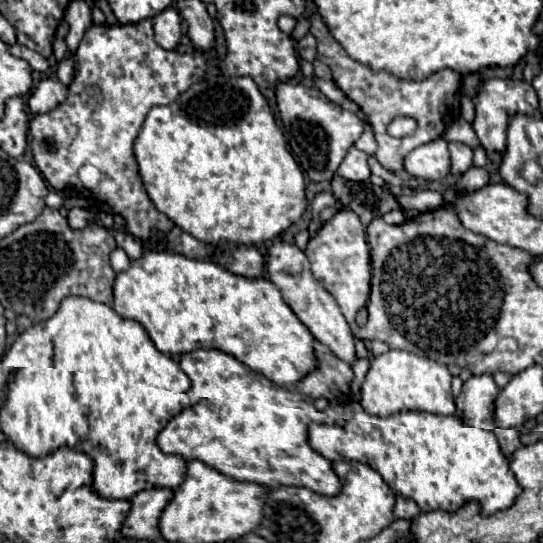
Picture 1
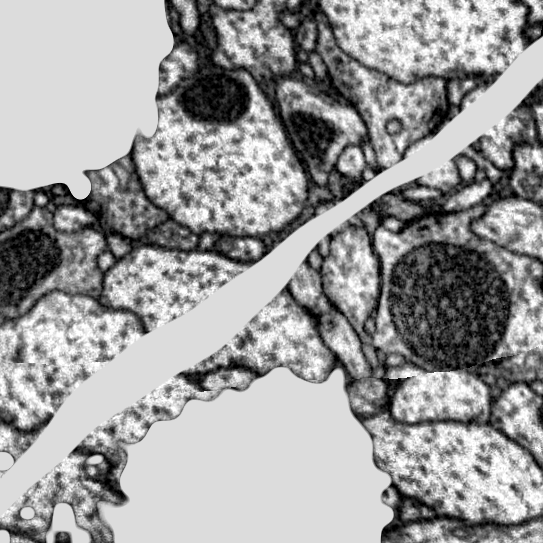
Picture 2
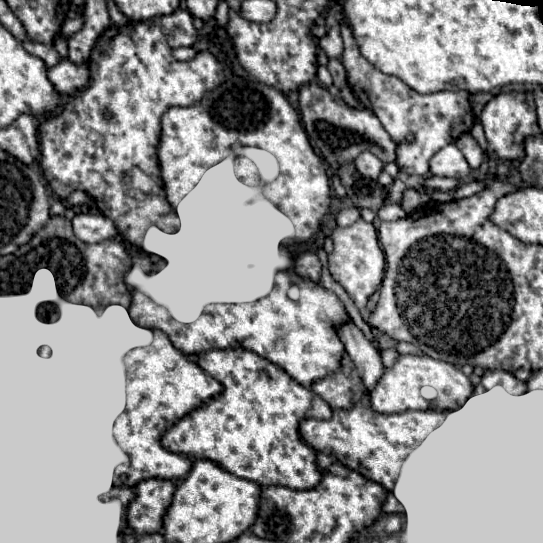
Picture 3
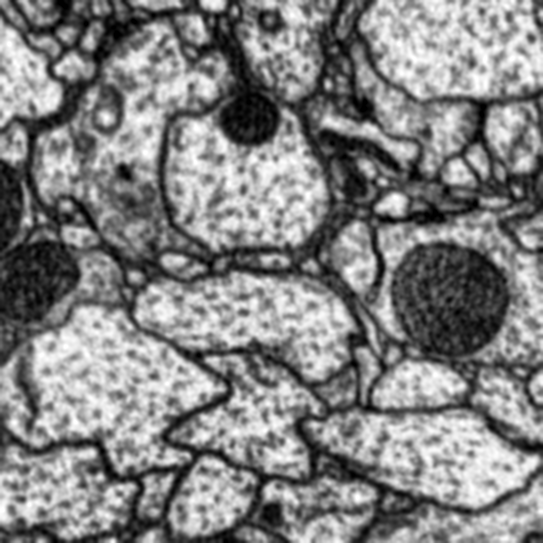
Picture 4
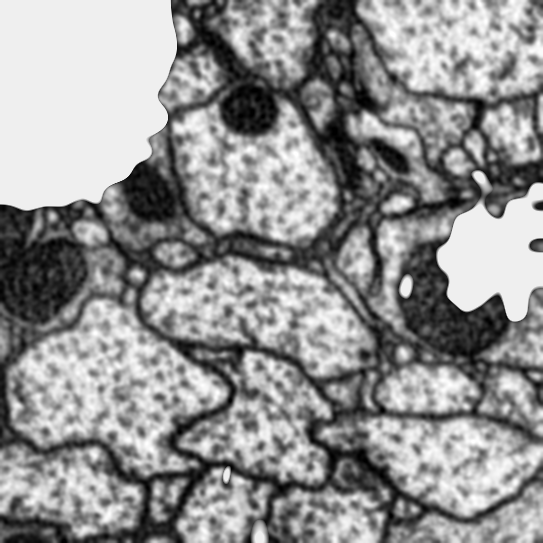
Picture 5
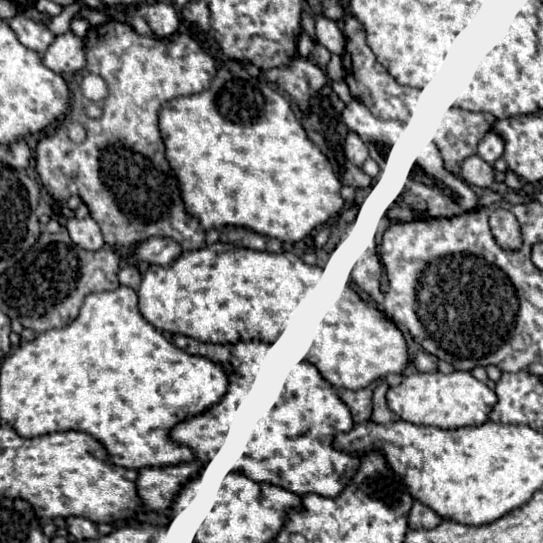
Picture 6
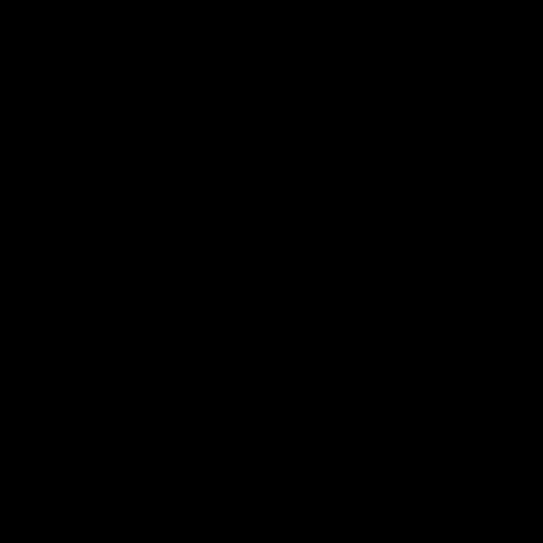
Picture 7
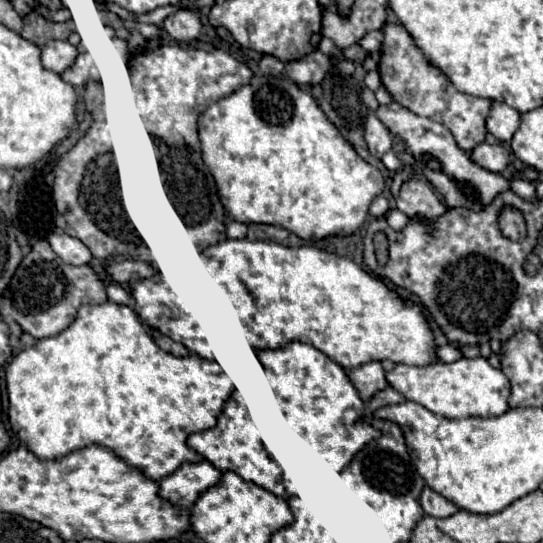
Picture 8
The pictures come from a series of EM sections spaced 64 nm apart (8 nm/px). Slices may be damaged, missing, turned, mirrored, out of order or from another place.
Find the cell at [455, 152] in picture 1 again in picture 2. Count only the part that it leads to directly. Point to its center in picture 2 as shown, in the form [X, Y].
[468, 168]

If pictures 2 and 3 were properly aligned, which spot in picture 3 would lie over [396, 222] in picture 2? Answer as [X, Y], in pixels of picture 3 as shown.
[403, 213]

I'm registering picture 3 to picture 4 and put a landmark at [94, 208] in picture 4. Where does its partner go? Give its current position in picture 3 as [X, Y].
[105, 200]

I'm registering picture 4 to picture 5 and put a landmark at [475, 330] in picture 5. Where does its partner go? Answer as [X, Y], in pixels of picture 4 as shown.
[467, 331]

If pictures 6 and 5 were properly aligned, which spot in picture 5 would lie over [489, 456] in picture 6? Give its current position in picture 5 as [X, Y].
[480, 450]

